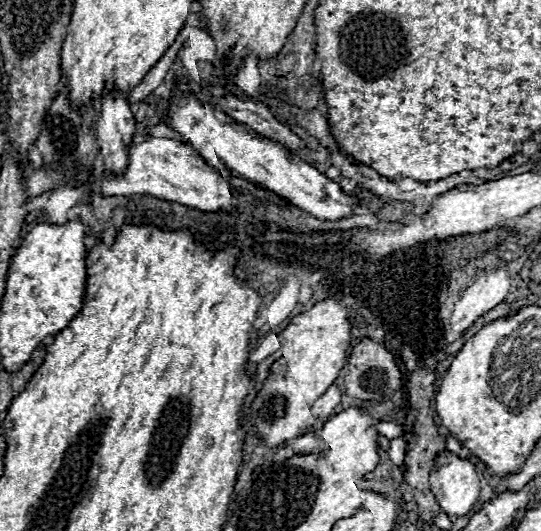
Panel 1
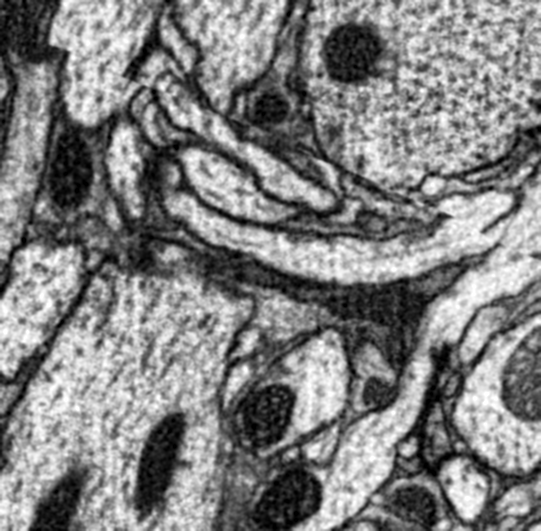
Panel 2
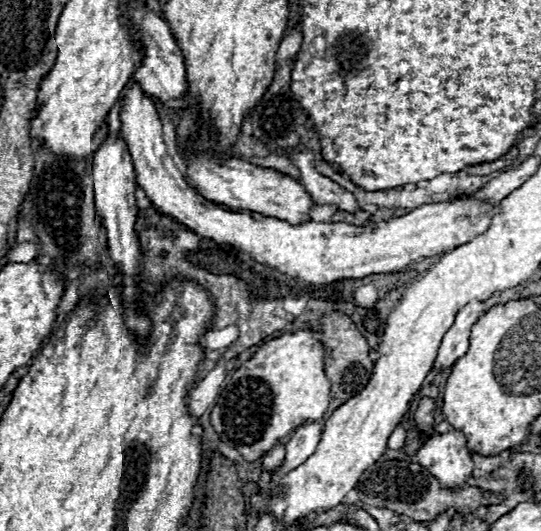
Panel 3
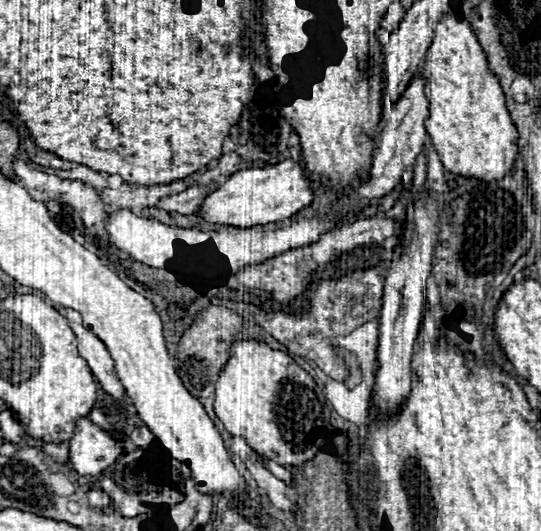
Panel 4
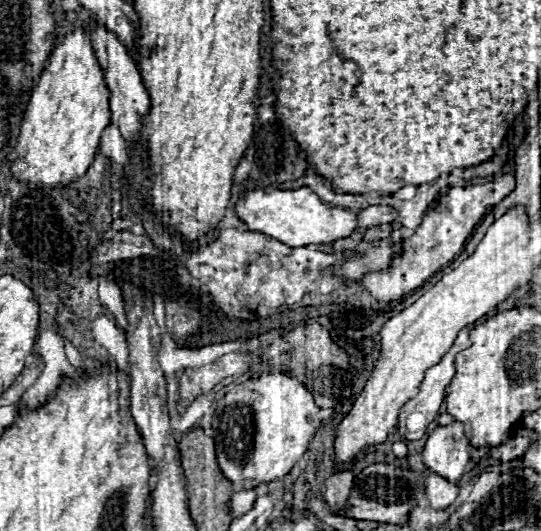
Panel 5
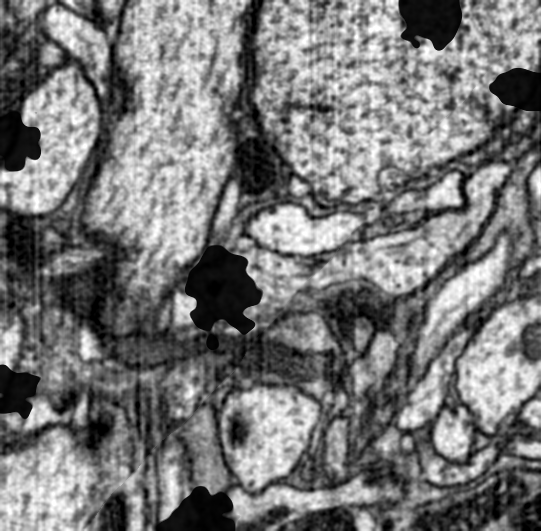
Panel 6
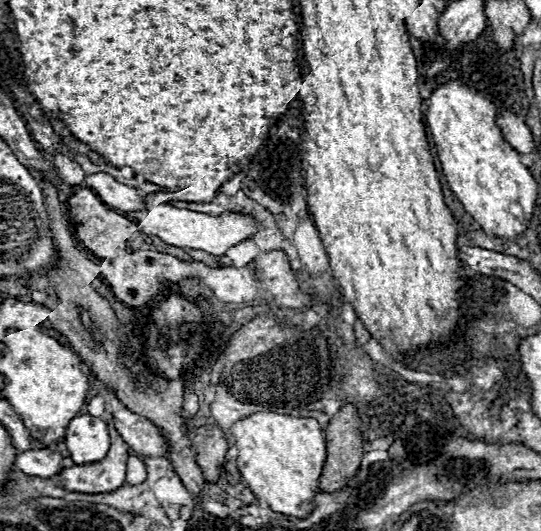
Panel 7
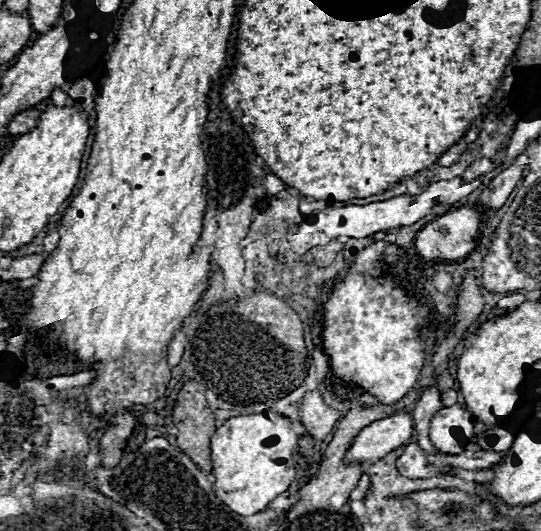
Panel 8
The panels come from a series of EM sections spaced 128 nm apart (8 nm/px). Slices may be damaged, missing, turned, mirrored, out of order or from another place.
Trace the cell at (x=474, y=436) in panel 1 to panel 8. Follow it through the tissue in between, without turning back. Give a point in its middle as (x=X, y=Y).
(x=492, y=365)

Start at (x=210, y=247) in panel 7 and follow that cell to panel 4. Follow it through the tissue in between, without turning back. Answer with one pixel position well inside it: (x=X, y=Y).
(x=253, y=197)

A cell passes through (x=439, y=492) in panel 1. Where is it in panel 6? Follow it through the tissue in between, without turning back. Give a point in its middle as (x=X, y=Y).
(x=452, y=435)

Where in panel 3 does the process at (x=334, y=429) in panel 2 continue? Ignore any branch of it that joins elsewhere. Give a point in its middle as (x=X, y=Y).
(x=304, y=444)

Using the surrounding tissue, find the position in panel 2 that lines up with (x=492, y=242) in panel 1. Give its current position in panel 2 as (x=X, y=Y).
(x=507, y=257)

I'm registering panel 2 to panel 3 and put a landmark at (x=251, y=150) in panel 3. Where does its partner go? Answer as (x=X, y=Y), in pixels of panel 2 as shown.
(x=263, y=164)

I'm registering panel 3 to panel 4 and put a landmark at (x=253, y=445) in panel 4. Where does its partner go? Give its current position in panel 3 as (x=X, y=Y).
(x=286, y=448)

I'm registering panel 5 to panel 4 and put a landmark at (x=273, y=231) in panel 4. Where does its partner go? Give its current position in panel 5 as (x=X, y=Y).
(x=267, y=243)

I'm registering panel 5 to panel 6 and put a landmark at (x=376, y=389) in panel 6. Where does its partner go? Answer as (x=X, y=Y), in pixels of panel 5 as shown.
(x=368, y=398)

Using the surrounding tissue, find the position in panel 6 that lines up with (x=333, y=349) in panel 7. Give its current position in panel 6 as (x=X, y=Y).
(x=191, y=352)

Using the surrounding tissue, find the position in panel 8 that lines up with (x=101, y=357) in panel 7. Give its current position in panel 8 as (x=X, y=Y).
(x=442, y=347)

